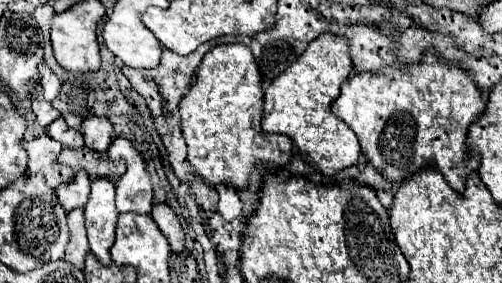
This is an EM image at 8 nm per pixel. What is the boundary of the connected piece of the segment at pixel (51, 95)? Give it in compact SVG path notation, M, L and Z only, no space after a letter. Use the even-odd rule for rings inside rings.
M46 63L39 66L40 71L40 84L42 84L42 94L46 102L52 102L58 94L60 94L62 82L54 76L54 72L48 68Z

